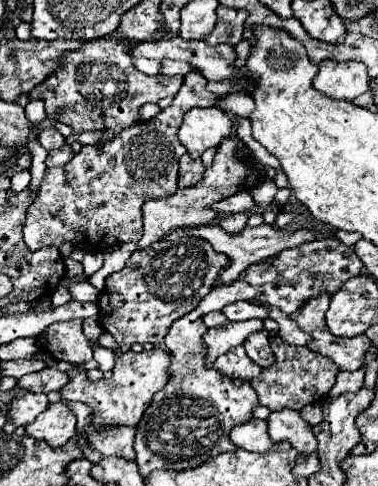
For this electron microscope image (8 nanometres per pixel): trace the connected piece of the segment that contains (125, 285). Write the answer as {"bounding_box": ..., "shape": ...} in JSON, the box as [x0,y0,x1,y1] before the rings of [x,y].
{"bounding_box":[99,240,229,354],"shape":[[[159,240],[159,244],[151,244],[151,248],[143,252],[133,252],[127,260],[125,268],[119,272],[113,272],[105,280],[105,288],[99,294],[99,322],[103,330],[107,330],[119,344],[119,354],[125,352],[125,348],[131,348],[131,344],[145,344],[151,342],[155,346],[163,344],[163,338],[167,334],[167,328],[191,312],[215,286],[219,274],[229,264],[227,256],[215,254],[215,250],[207,244],[207,240]]]}

